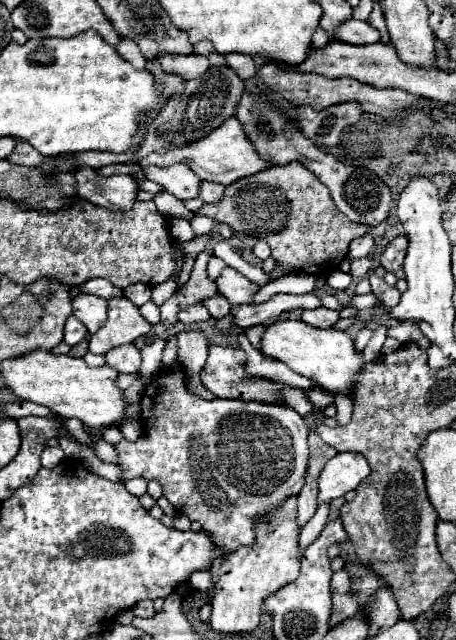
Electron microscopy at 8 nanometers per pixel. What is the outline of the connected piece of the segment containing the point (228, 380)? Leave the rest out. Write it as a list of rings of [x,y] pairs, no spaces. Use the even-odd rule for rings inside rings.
[[[210,347],[208,361],[202,369],[202,383],[212,391],[216,397],[222,399],[242,399],[242,401],[256,401],[256,403],[270,403],[270,405],[282,405],[282,383],[264,379],[264,377],[250,377],[246,371],[246,353],[240,347]]]

